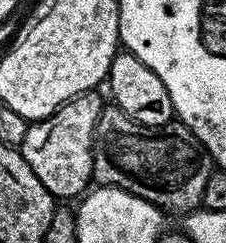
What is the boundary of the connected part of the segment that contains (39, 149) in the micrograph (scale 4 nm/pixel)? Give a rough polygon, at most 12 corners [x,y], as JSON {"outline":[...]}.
{"outline":[[94,90],[34,120],[21,148],[56,200],[82,196],[95,170]]}

